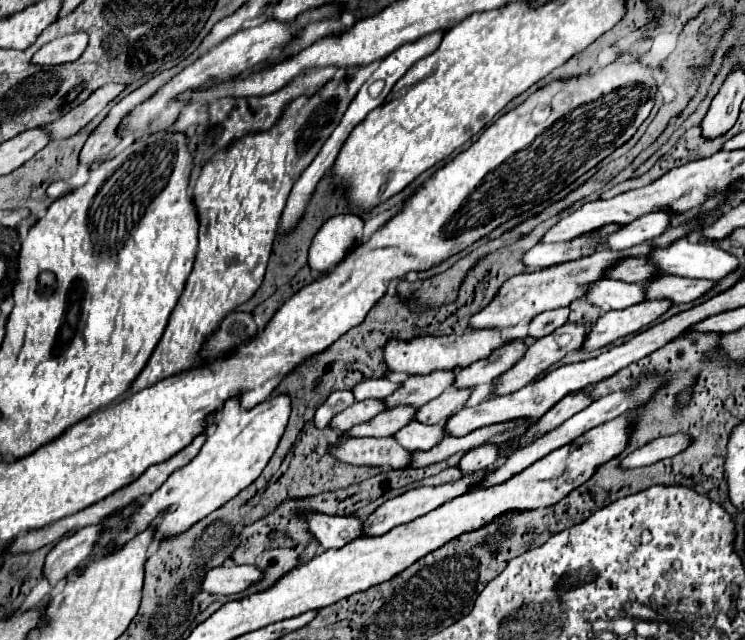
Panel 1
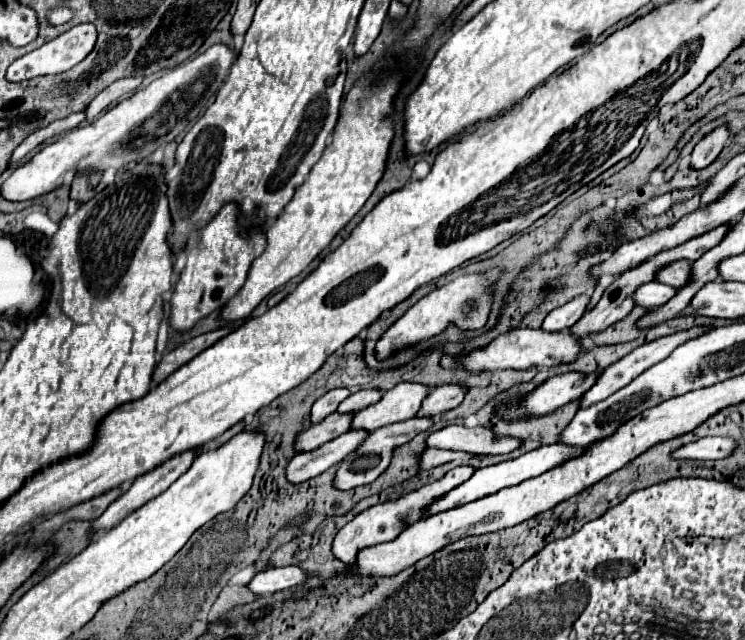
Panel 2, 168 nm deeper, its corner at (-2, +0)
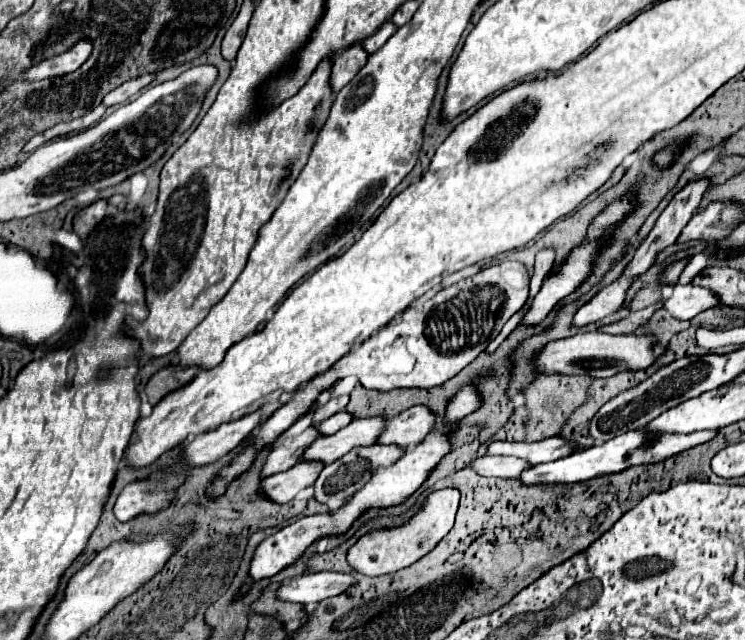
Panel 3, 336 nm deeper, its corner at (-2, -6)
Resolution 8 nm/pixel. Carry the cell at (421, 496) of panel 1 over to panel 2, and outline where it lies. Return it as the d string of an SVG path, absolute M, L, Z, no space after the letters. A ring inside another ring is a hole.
M554 443L554 445L546 445L546 447L538 447L534 451L528 451L526 455L520 455L518 459L512 459L512 461L504 461L504 463L498 463L498 465L490 465L490 467L484 467L484 469L478 469L468 481L464 481L462 485L458 485L456 489L452 489L448 495L440 497L434 505L430 505L430 513L440 513L440 511L448 511L448 509L454 509L458 505L464 505L464 503L470 503L470 501L476 501L480 497L488 497L492 493L498 493L500 489L506 489L506 487L514 487L526 479L532 479L532 477L538 477L542 473L546 473L548 469L554 469L578 455L582 455L588 447L578 447L578 449L570 449L570 445L562 445L562 443Z

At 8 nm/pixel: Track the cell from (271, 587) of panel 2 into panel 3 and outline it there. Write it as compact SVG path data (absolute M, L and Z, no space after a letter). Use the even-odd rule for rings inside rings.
M318 571L318 573L304 573L300 577L290 579L290 583L282 583L276 591L280 601L292 601L300 605L312 605L322 599L340 595L354 583L352 575L332 573L332 571Z

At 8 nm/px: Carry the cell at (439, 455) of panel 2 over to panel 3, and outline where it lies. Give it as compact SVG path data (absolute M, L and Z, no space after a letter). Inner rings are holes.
M486 455L486 457L476 457L468 467L474 469L478 475L516 479L530 465L518 457L488 457Z

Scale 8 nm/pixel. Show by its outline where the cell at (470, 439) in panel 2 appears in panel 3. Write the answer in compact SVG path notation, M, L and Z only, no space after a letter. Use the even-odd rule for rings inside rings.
M550 437L550 439L534 441L534 443L528 443L528 441L492 441L486 453L488 455L512 455L512 457L520 457L532 465L538 465L538 463L566 457L572 451L576 451L576 447L570 447L570 443L566 443L566 439Z

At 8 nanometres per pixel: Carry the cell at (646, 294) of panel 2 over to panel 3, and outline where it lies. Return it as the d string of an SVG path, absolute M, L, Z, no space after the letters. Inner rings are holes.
M676 283L672 295L664 301L664 309L676 319L692 319L698 313L714 307L714 303L718 303L718 297L712 295L712 291L704 287Z

